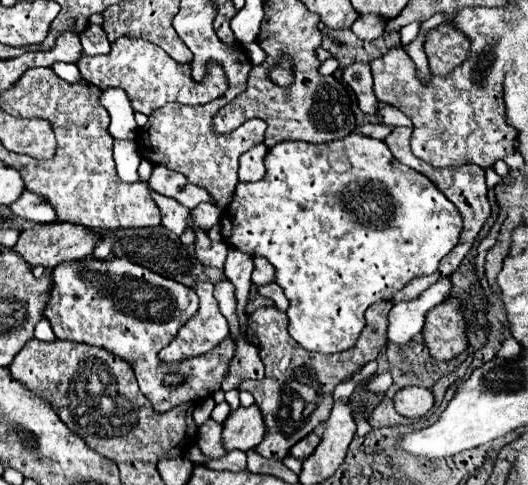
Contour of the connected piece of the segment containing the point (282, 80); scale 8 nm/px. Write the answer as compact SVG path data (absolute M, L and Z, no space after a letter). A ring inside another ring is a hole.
M287 58L277 60L275 66L269 70L269 78L277 86L289 86L293 82L293 62Z

